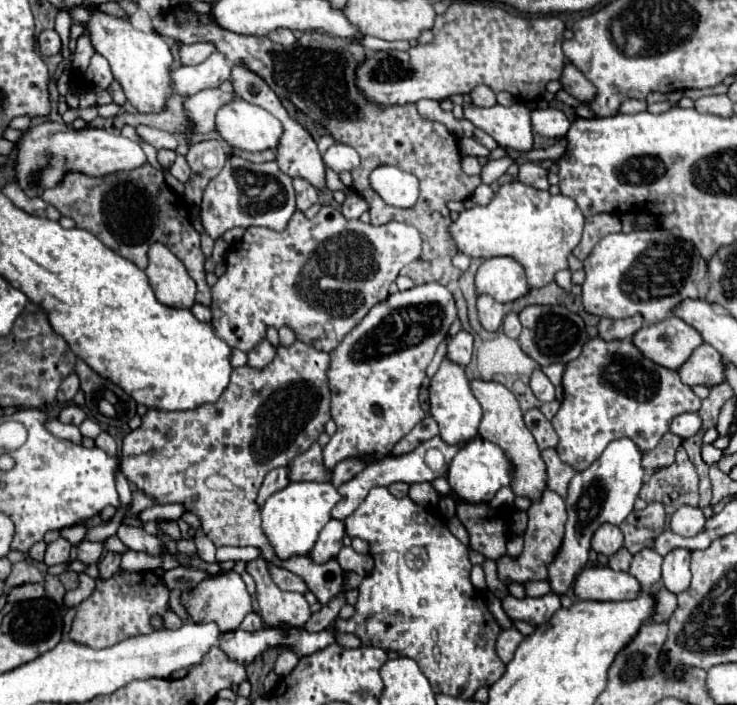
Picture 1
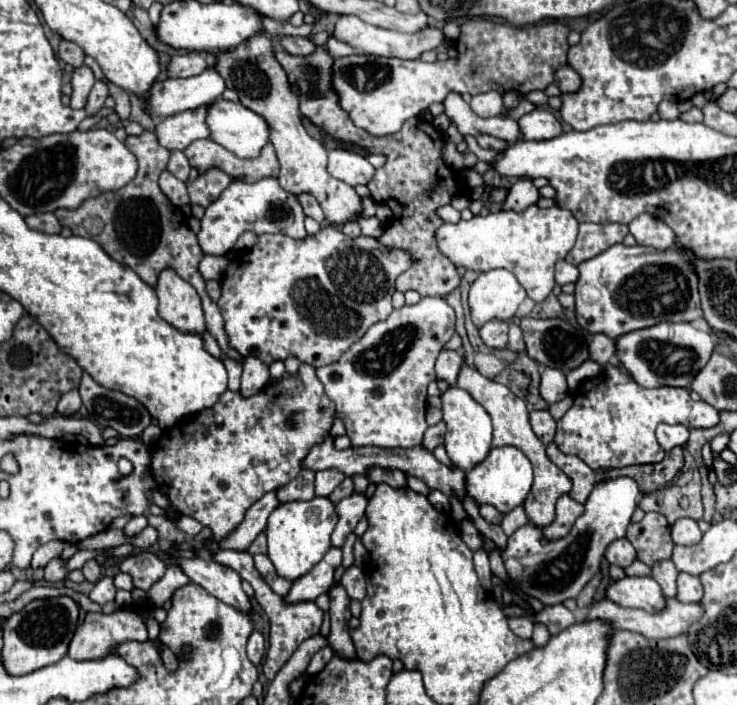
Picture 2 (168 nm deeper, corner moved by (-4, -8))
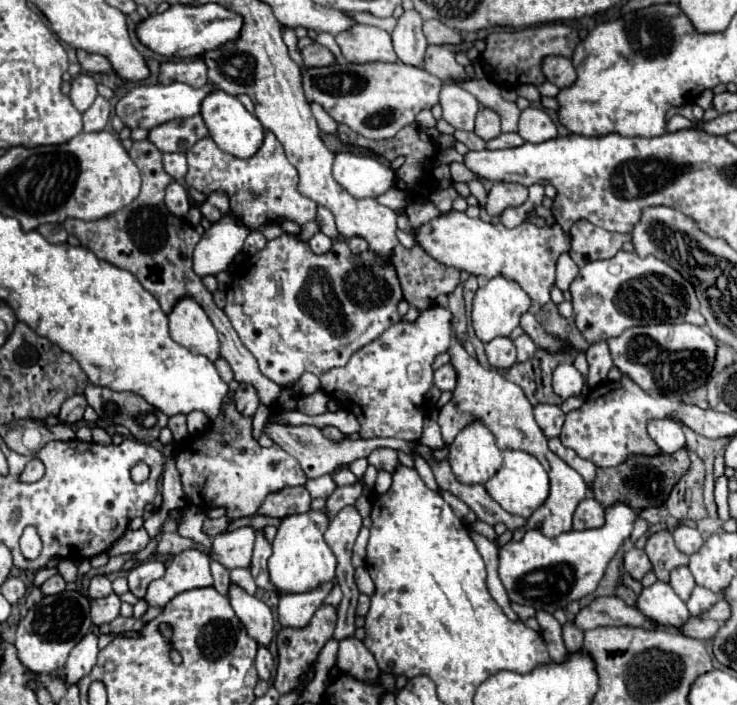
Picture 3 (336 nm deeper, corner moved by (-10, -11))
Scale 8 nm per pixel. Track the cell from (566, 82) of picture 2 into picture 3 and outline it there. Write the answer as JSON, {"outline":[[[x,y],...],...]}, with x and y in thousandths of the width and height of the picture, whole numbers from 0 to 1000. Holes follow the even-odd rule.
{"outline":[[[739,79],[734,96],[737,96],[739,111],[748,119],[753,119],[756,125],[769,125],[783,111],[775,85],[772,82],[764,82],[764,79]]]}

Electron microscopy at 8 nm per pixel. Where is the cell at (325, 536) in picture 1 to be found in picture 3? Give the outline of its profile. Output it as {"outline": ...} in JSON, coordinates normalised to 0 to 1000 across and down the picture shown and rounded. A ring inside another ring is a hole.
{"outline":[[[452,826],[411,843],[384,843],[379,848],[379,865],[376,865],[381,888],[414,891],[425,877],[425,871],[430,868],[430,862],[438,857],[449,834],[452,834]]]}

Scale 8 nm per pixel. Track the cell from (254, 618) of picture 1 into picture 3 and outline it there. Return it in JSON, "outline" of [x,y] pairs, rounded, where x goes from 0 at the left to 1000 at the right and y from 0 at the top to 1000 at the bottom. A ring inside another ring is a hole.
{"outline":[[[354,916],[351,925],[349,925],[346,948],[349,948],[354,965],[368,965],[368,956],[370,956],[370,933],[368,933],[368,928],[365,928],[365,922],[360,916]]]}

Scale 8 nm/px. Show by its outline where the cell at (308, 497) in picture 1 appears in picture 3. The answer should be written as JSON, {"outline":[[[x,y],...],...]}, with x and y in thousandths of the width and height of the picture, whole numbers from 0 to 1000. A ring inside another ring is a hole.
{"outline":[[[419,723],[414,729],[398,729],[381,738],[376,760],[370,766],[370,786],[365,791],[365,820],[379,845],[422,840],[455,820],[455,786],[438,766],[446,732],[441,726]]]}

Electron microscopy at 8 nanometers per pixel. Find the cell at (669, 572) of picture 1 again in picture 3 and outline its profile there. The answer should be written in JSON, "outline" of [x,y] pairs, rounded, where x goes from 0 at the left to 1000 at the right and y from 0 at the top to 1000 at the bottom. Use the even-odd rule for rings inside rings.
{"outline":[[[946,831],[938,843],[938,848],[932,851],[932,862],[938,868],[938,874],[951,874],[954,868],[959,868],[962,862],[967,862],[967,857],[976,851],[973,843],[967,843],[965,837],[959,834],[951,834]]]}

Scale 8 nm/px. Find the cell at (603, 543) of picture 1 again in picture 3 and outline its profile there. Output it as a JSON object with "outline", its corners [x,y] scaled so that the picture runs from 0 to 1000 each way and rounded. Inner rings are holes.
{"outline":[[[856,777],[848,783],[848,791],[845,791],[845,806],[848,811],[859,820],[859,823],[867,823],[883,809],[883,794],[878,791],[875,780],[867,780],[867,777]]]}

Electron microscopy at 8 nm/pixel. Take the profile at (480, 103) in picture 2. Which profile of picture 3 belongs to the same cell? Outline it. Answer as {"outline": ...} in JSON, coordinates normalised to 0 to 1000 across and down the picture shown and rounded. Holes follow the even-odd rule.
{"outline":[[[655,153],[647,159],[647,170],[645,170],[645,184],[642,184],[650,196],[655,199],[669,199],[672,193],[680,190],[680,179],[677,179],[677,165],[664,156]]]}

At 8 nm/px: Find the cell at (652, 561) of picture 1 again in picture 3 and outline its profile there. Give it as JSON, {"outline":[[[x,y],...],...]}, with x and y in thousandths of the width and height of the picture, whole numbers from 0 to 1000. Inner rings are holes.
{"outline":[[[924,803],[924,806],[916,806],[910,811],[910,831],[916,837],[916,843],[924,848],[924,851],[935,851],[940,834],[946,831],[940,817],[938,817],[938,809],[932,803]]]}

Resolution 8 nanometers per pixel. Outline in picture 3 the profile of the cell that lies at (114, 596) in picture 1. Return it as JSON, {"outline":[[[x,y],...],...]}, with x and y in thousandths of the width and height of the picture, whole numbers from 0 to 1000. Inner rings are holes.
{"outline":[[[118,899],[113,902],[113,908],[96,922],[91,942],[88,942],[88,967],[91,973],[104,970],[113,959],[118,959],[123,953],[123,948],[132,939],[132,902]]]}

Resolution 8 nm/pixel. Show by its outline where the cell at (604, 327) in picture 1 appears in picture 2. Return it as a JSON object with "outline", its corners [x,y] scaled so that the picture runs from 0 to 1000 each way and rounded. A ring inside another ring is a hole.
{"outline":[[[813,472],[813,475],[805,475],[805,481],[799,487],[799,501],[802,501],[805,512],[810,512],[813,518],[824,518],[824,515],[834,512],[837,489],[829,478],[821,478],[818,472]]]}

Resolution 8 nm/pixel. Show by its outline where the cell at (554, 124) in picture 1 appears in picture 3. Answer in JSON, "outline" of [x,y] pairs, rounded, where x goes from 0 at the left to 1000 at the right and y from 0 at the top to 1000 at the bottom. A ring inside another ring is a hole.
{"outline":[[[718,150],[704,165],[704,193],[710,193],[712,201],[731,204],[731,201],[753,196],[756,182],[739,156],[729,150]]]}

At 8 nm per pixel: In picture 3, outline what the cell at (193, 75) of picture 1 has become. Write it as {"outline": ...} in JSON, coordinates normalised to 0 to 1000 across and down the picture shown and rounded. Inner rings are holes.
{"outline":[[[235,116],[235,119],[210,119],[210,122],[183,122],[178,125],[161,145],[159,145],[159,165],[167,170],[170,179],[175,179],[178,184],[180,182],[197,182],[197,184],[205,184],[216,176],[224,176],[229,170],[237,170],[237,167],[256,167],[256,165],[265,165],[270,162],[273,156],[273,145],[275,139],[286,130],[289,125],[286,122],[275,122],[275,125],[259,125],[254,119],[246,119],[246,116]]]}

